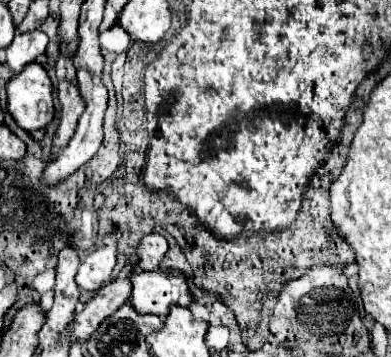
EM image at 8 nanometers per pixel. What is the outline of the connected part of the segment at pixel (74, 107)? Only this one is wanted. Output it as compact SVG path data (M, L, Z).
M69 79L59 81L59 101L61 101L61 125L55 133L51 155L57 155L69 143L71 135L75 133L77 119L85 111L83 95L81 95L79 87Z

